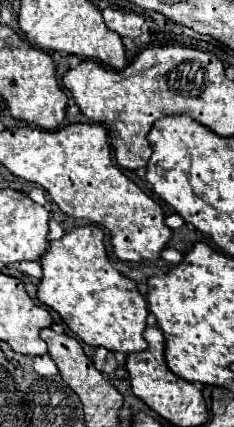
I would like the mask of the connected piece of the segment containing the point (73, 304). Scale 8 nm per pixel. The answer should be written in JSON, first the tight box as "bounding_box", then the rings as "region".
{"bounding_box":[38,227,148,355],"region":[[[76,227],[62,239],[50,241],[40,263],[44,275],[38,285],[38,299],[52,307],[80,341],[94,347],[106,347],[108,351],[122,351],[126,355],[148,347],[142,335],[146,329],[148,303],[136,283],[112,267],[100,227]]]}

